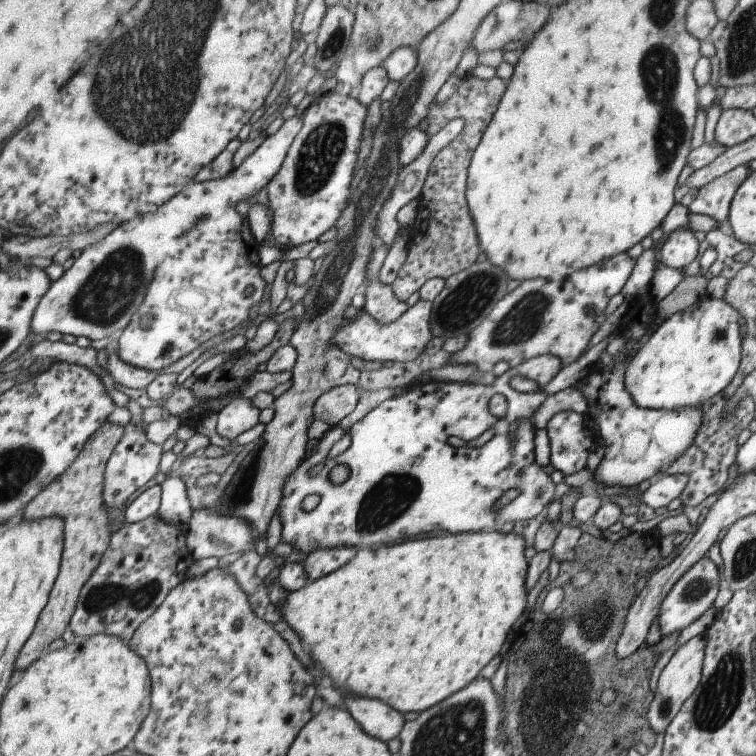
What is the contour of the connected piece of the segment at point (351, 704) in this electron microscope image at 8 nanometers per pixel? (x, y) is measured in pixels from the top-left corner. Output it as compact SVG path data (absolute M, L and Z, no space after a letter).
M346 698L346 708L352 718L366 730L366 734L384 742L396 738L404 728L404 715L380 700Z

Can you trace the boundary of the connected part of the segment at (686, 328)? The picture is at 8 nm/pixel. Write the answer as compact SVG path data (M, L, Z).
M703 295L695 305L660 324L648 342L629 360L625 369L623 384L634 405L662 411L676 411L683 407L698 409L722 393L738 373L741 362L742 336L738 320L736 310L723 299Z

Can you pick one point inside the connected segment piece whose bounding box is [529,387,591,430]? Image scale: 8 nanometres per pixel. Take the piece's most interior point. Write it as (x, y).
(570, 399)

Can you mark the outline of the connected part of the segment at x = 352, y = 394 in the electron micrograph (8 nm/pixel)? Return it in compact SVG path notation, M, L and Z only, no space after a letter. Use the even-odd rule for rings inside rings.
M352 384L333 387L322 394L313 407L313 419L336 427L358 405L361 390Z

